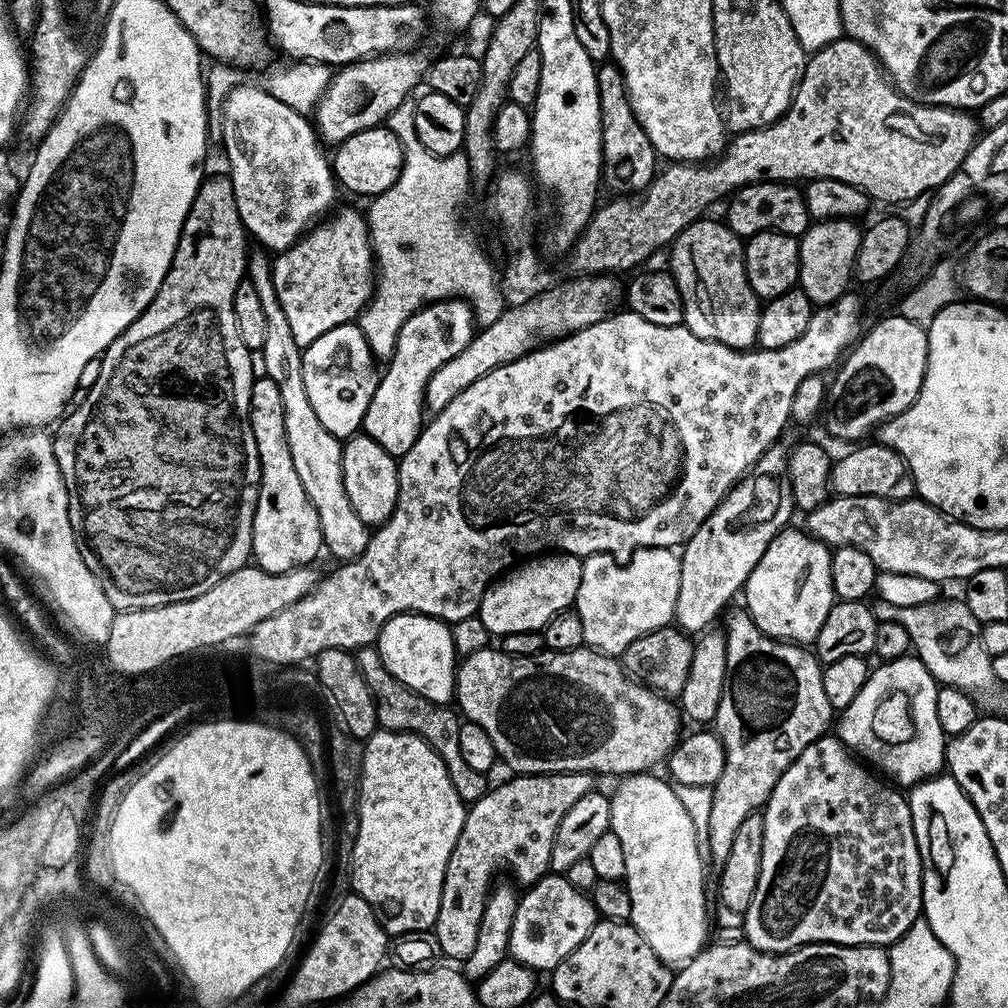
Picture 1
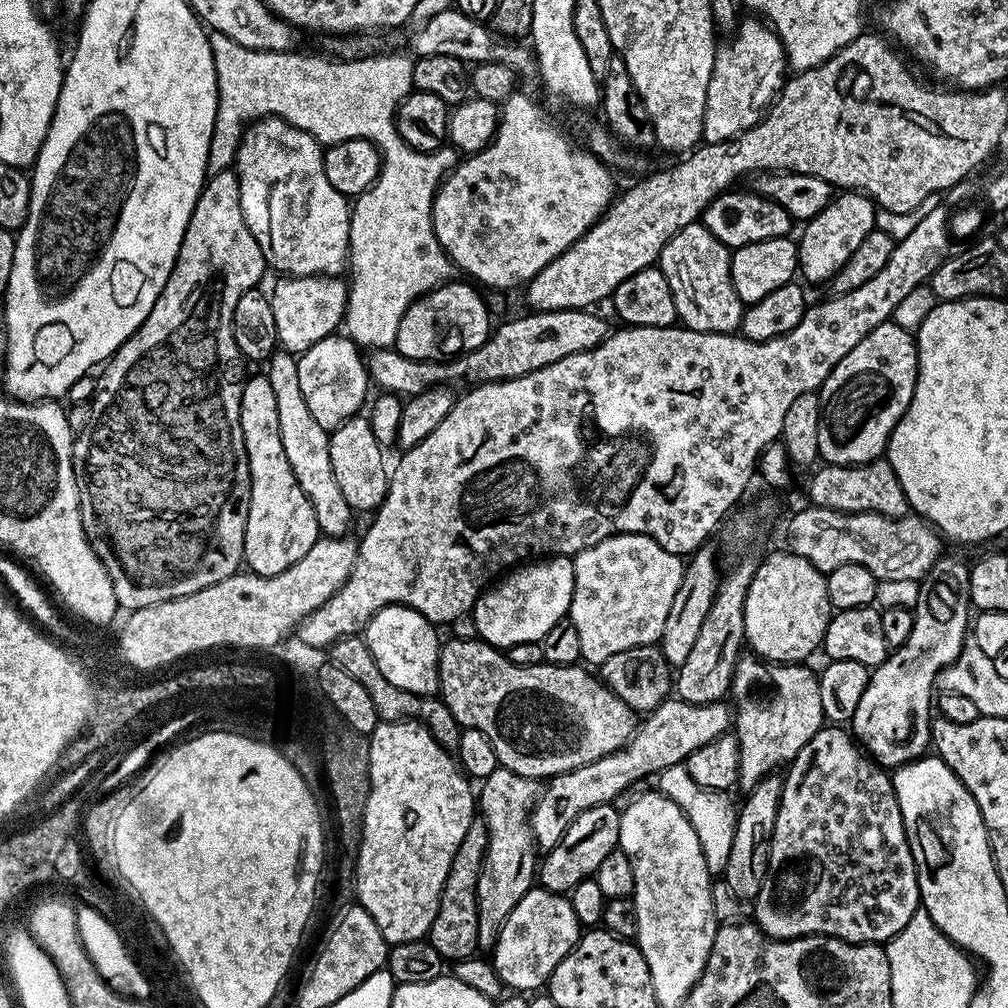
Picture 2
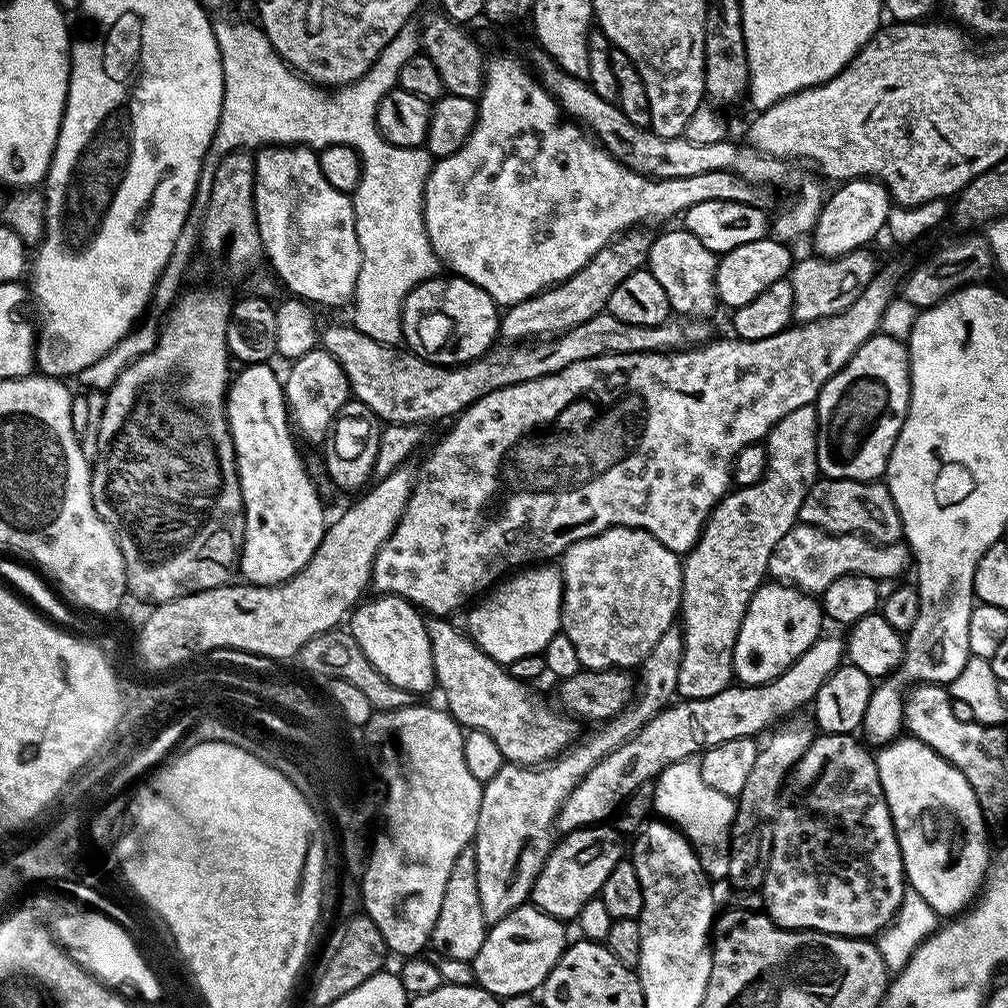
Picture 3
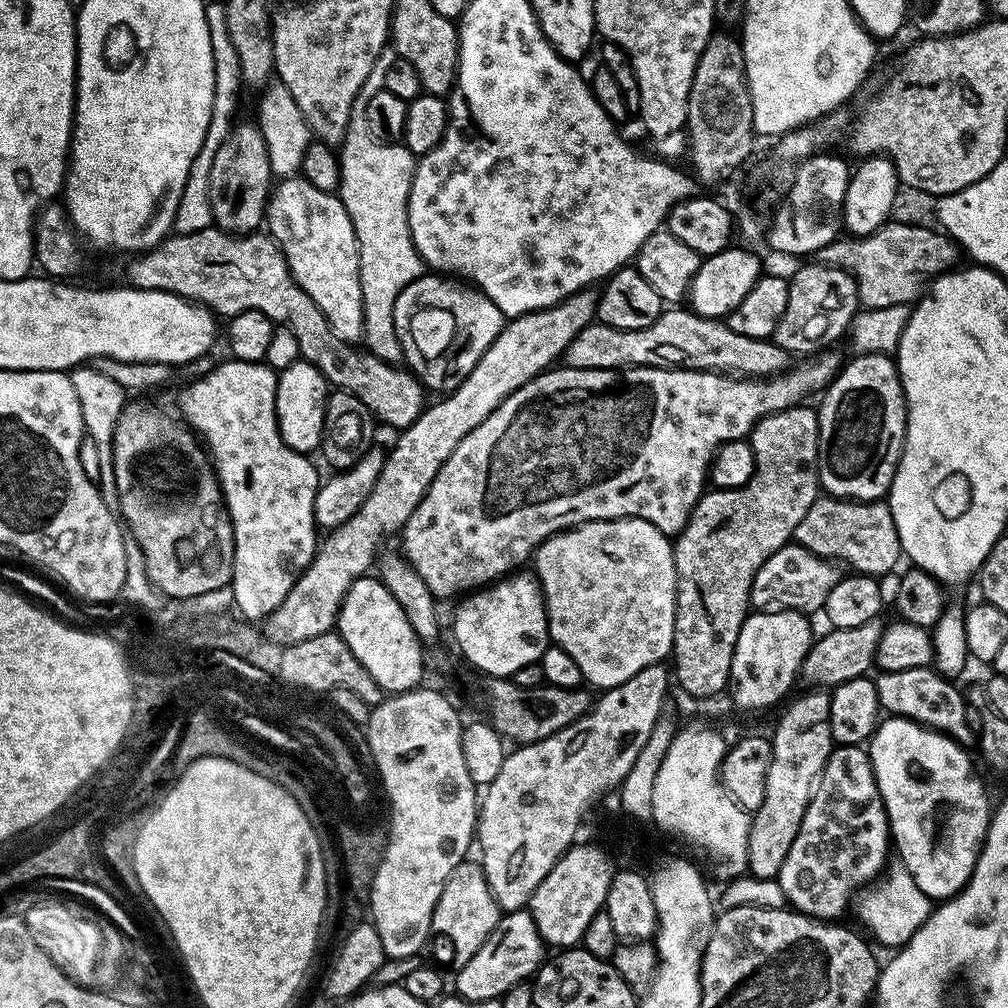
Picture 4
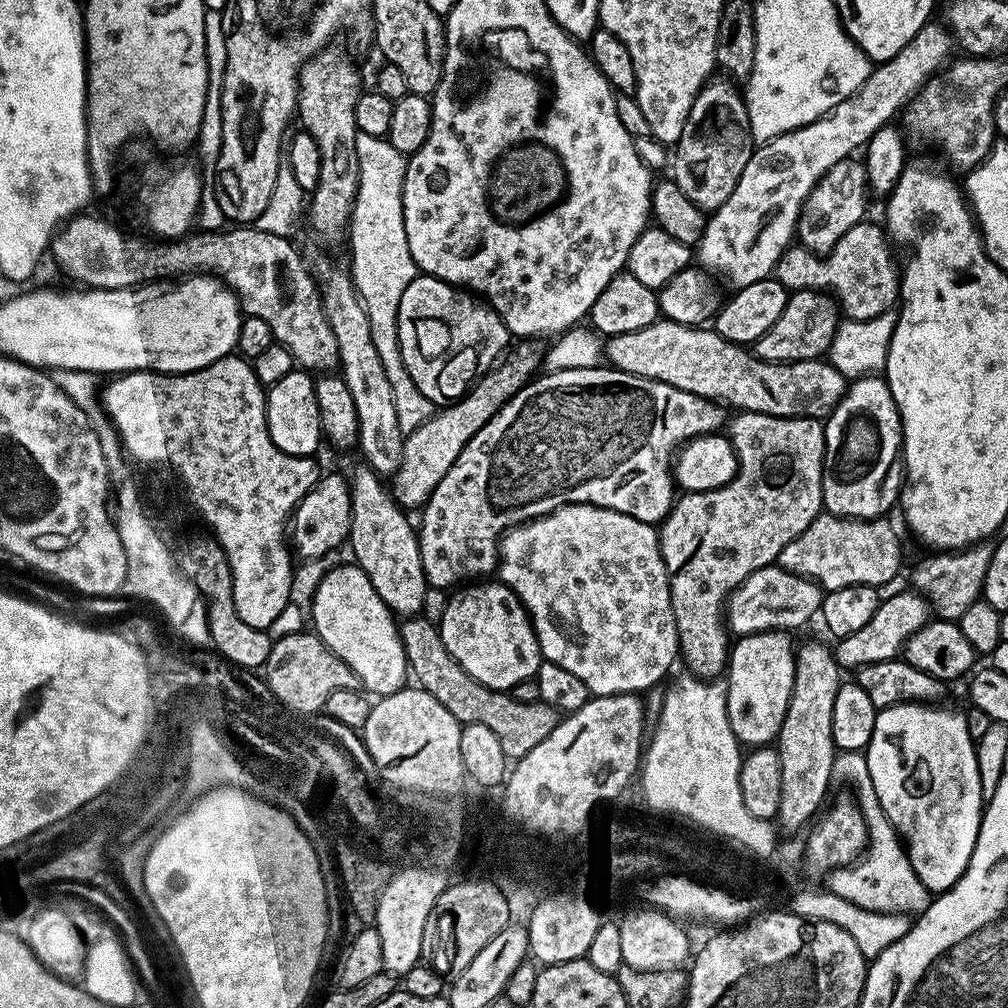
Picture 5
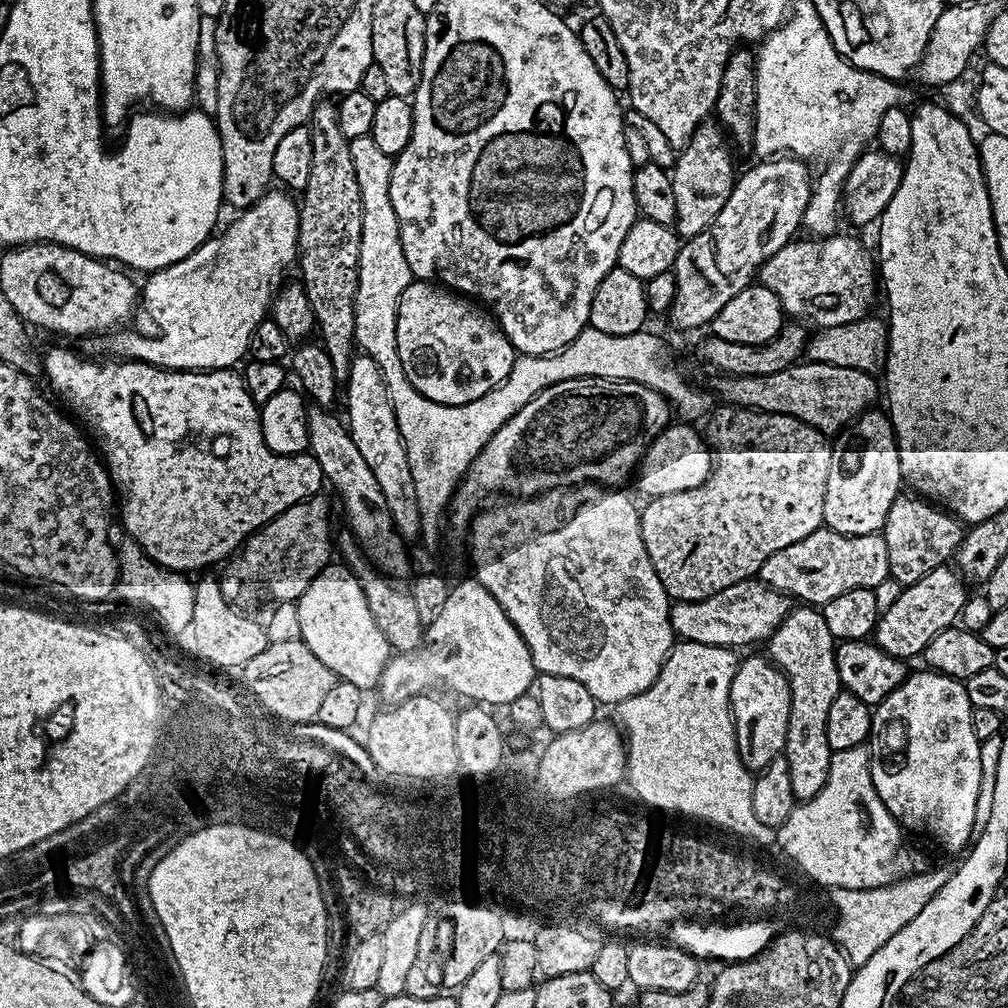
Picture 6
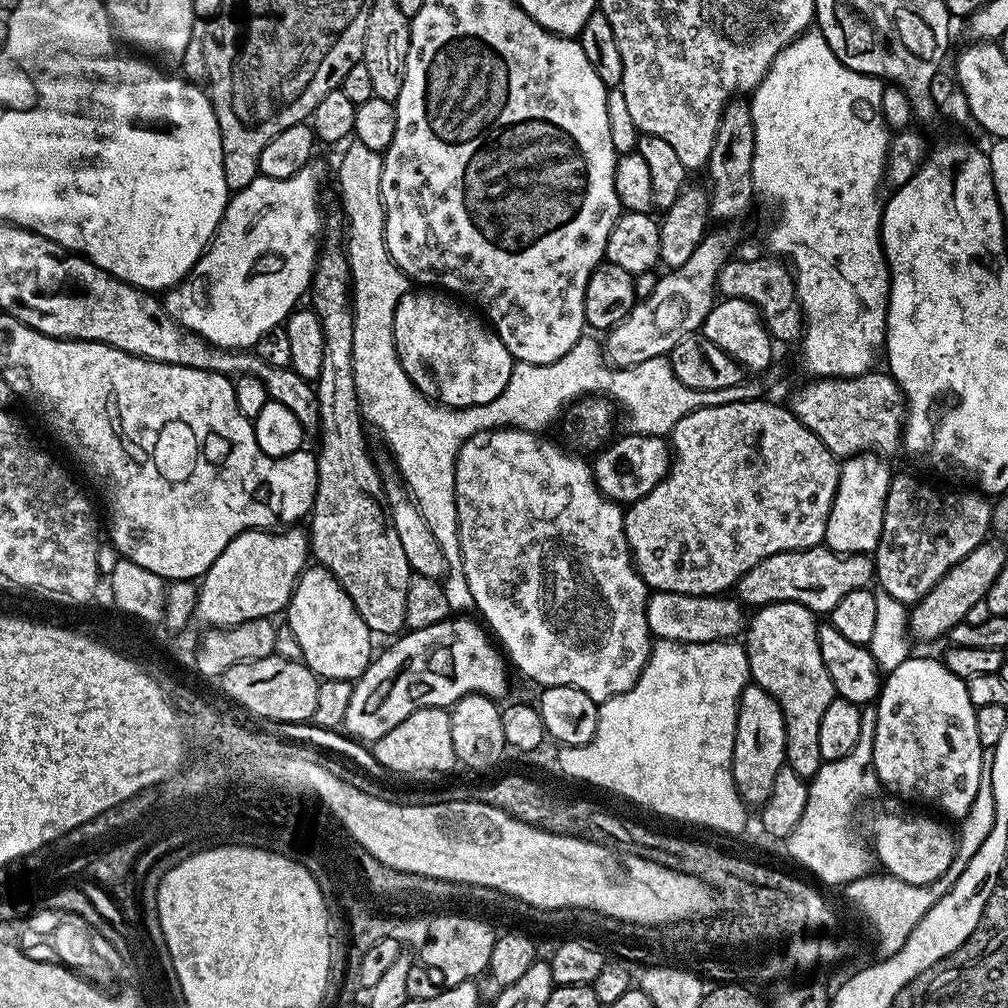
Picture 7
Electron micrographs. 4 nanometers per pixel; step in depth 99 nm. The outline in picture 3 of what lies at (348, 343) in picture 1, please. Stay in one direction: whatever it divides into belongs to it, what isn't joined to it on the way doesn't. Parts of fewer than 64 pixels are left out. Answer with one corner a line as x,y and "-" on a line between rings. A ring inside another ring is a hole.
313,350
302,358
291,361
288,380
283,381
284,399
288,401
288,415
295,431
300,432
312,444
325,443
328,429
340,415
342,406
349,403
350,389
346,374
329,352

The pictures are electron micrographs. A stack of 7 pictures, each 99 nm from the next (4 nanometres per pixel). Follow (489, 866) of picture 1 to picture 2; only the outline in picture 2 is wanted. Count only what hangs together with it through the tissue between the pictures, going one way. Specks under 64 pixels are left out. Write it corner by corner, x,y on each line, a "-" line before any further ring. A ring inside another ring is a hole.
679,698
663,700
654,711
639,721
636,732
623,748
614,754
598,758
598,762
590,762
586,766
578,766
551,777
543,785
530,813
532,838
536,841
537,849
541,853
548,853
554,846
558,846
570,822
574,822
582,810
619,801
619,796
635,780
640,780
651,772
665,772
675,764
684,764
688,756
698,750
698,746
706,746
706,742
725,735
733,724
734,712
727,703
691,704
-
473,819
470,830
466,830
466,838
462,838
462,846
458,846
458,850
450,862
450,870
446,874
446,882
442,886
438,914
426,937
428,943
434,946
434,950
438,950
438,954
444,957
445,961
467,960
477,951
476,883
480,868
484,865
486,849
488,849
488,827
484,824
483,819

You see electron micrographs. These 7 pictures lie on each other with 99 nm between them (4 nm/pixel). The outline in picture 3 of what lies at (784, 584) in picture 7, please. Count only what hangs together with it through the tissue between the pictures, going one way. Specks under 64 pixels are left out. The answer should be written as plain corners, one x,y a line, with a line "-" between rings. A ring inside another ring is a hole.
817,479
806,498
802,498
799,523
821,528
824,532
854,532
857,536
875,540
877,544
897,543
904,534
898,506
894,506
894,498
890,498
887,483
880,480

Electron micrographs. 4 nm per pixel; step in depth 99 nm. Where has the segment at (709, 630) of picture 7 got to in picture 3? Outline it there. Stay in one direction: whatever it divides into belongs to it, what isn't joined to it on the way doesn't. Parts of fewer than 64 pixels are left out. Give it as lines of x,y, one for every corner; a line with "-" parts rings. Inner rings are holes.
797,522
774,546
774,554
770,554
768,563
768,576
773,581
790,584
794,588
800,588
809,594
822,594
830,582
838,582
846,574
862,574
874,578
877,582
882,582
886,578
903,577
903,572
910,568
910,549
907,543
897,542
894,544
877,544
875,540
869,540
866,536
857,536
854,532
824,532
821,528
815,528
809,524

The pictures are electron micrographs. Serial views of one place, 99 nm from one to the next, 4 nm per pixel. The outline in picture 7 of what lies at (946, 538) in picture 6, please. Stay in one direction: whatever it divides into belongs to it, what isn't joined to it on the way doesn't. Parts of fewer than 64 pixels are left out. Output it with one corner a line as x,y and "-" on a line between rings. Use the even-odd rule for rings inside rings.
897,473
887,490
882,534
874,553
874,576
881,591
902,601
906,606
922,599
966,554
970,554
989,539
992,526
993,501
979,490
951,492
948,488
935,488
916,476

